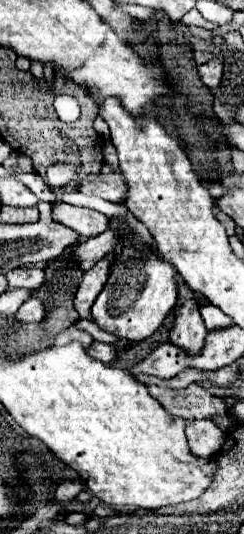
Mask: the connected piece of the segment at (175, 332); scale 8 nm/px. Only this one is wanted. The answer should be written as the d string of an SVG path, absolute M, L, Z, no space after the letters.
M175 274L175 280L179 280L177 282L179 300L177 300L177 308L175 308L175 322L171 328L171 342L175 346L181 346L183 350L195 354L197 350L201 350L201 346L205 342L207 328L201 320L193 290L181 280L179 274Z

